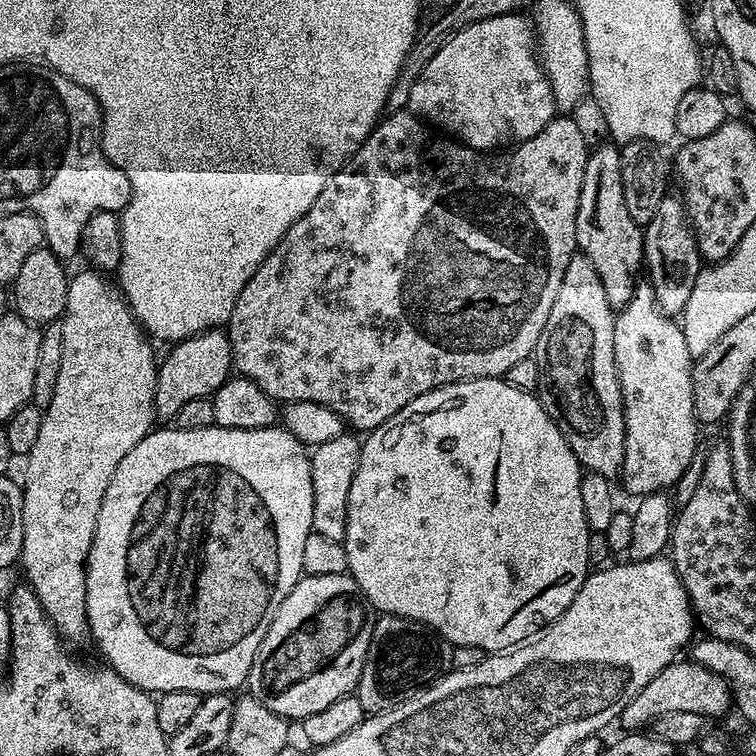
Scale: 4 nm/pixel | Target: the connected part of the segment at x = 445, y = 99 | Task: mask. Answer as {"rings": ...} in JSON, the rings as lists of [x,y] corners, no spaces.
{"rings":[[[510,12],[456,30],[434,58],[426,62],[422,74],[418,74],[414,90],[410,90],[407,111],[425,122],[431,121],[437,129],[469,148],[504,150],[534,138],[553,120],[558,109],[548,75],[538,59],[538,36],[533,21],[524,14]]]}

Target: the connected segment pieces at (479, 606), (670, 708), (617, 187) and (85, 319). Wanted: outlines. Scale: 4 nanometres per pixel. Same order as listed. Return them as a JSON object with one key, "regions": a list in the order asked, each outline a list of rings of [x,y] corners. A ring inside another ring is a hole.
{"regions":[[[[495,376],[481,380],[463,380],[457,384],[442,386],[438,390],[430,390],[414,398],[414,402],[402,406],[402,410],[398,410],[394,418],[373,428],[360,445],[360,461],[354,474],[354,482],[350,482],[350,502],[346,510],[343,546],[348,559],[347,575],[358,582],[362,594],[377,613],[401,616],[425,624],[453,646],[478,646],[485,654],[515,648],[554,623],[564,613],[566,606],[574,602],[574,594],[578,594],[582,582],[588,577],[590,533],[586,510],[582,510],[581,475],[582,469],[574,450],[570,450],[562,430],[558,430],[550,414],[546,414],[546,410],[540,405],[539,395],[518,390],[510,386],[507,379]]],[[[680,658],[675,662],[658,670],[634,698],[622,710],[618,718],[618,724],[624,730],[640,730],[651,725],[660,716],[671,714],[675,711],[689,711],[693,714],[704,715],[709,718],[724,716],[733,707],[732,691],[729,683],[718,673],[703,668],[700,664],[695,664],[688,658]]],[[[600,142],[589,151],[576,219],[577,245],[594,270],[598,270],[598,278],[602,278],[606,290],[606,302],[613,310],[625,308],[630,302],[638,283],[636,275],[641,275],[644,262],[644,233],[626,210],[621,163],[620,148],[615,143]]],[[[95,270],[80,272],[68,281],[68,297],[64,307],[64,315],[59,321],[62,326],[62,366],[58,366],[58,382],[54,385],[54,398],[50,398],[47,408],[43,409],[42,427],[38,429],[38,439],[34,442],[34,450],[30,450],[26,457],[28,465],[24,468],[24,480],[22,487],[24,497],[22,498],[22,550],[20,551],[19,563],[24,564],[24,576],[28,587],[34,590],[46,618],[56,628],[60,639],[69,645],[89,643],[90,633],[88,631],[88,611],[86,610],[86,574],[88,573],[88,555],[92,539],[96,533],[98,522],[98,510],[102,506],[102,498],[106,494],[106,486],[110,486],[110,478],[114,478],[114,470],[118,470],[118,462],[142,442],[142,438],[153,431],[154,417],[154,386],[156,385],[156,370],[158,367],[158,356],[152,353],[149,337],[140,327],[131,306],[124,298],[123,292],[115,283],[112,284],[107,275]]]]}

